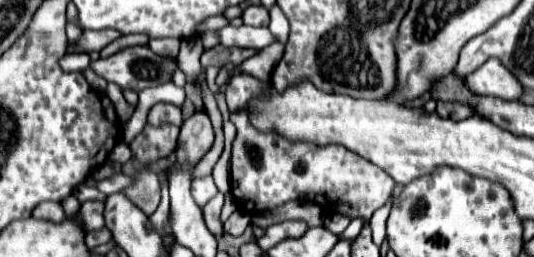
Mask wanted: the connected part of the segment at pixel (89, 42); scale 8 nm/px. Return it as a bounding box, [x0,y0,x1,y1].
[67,29,123,53]

